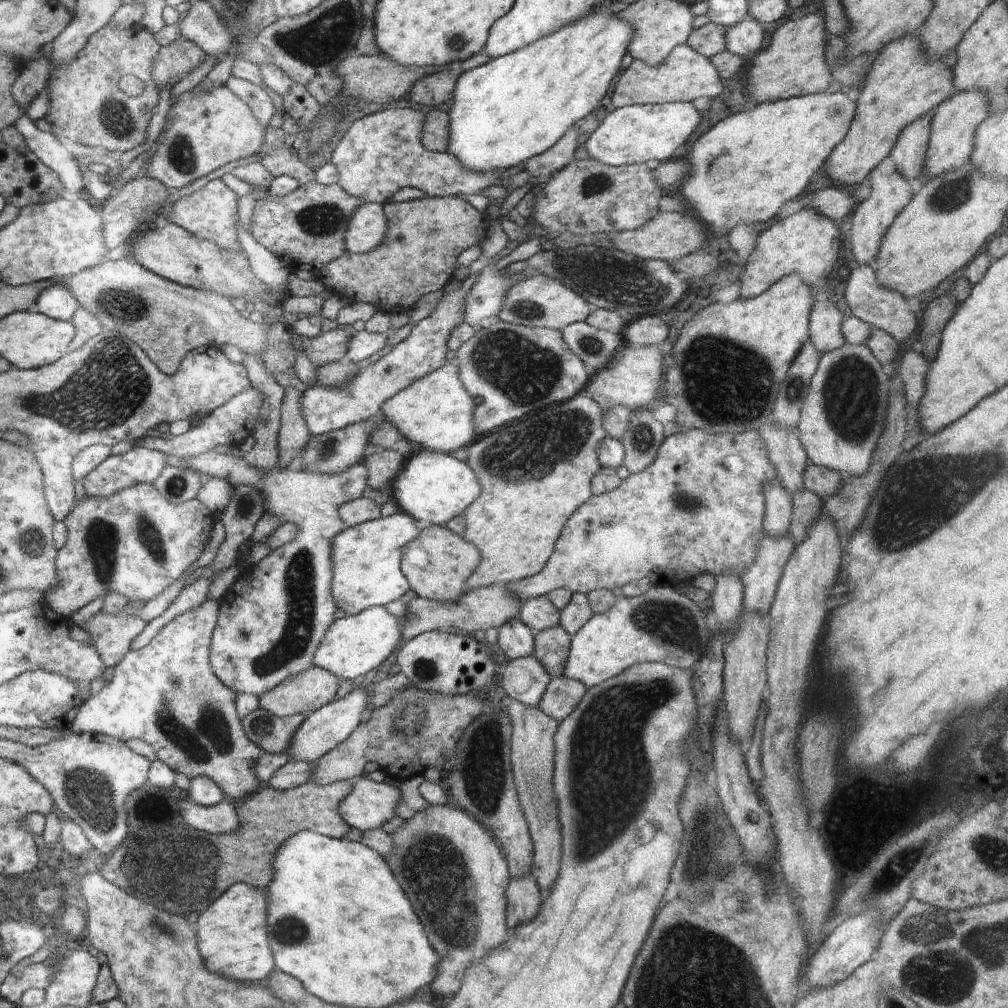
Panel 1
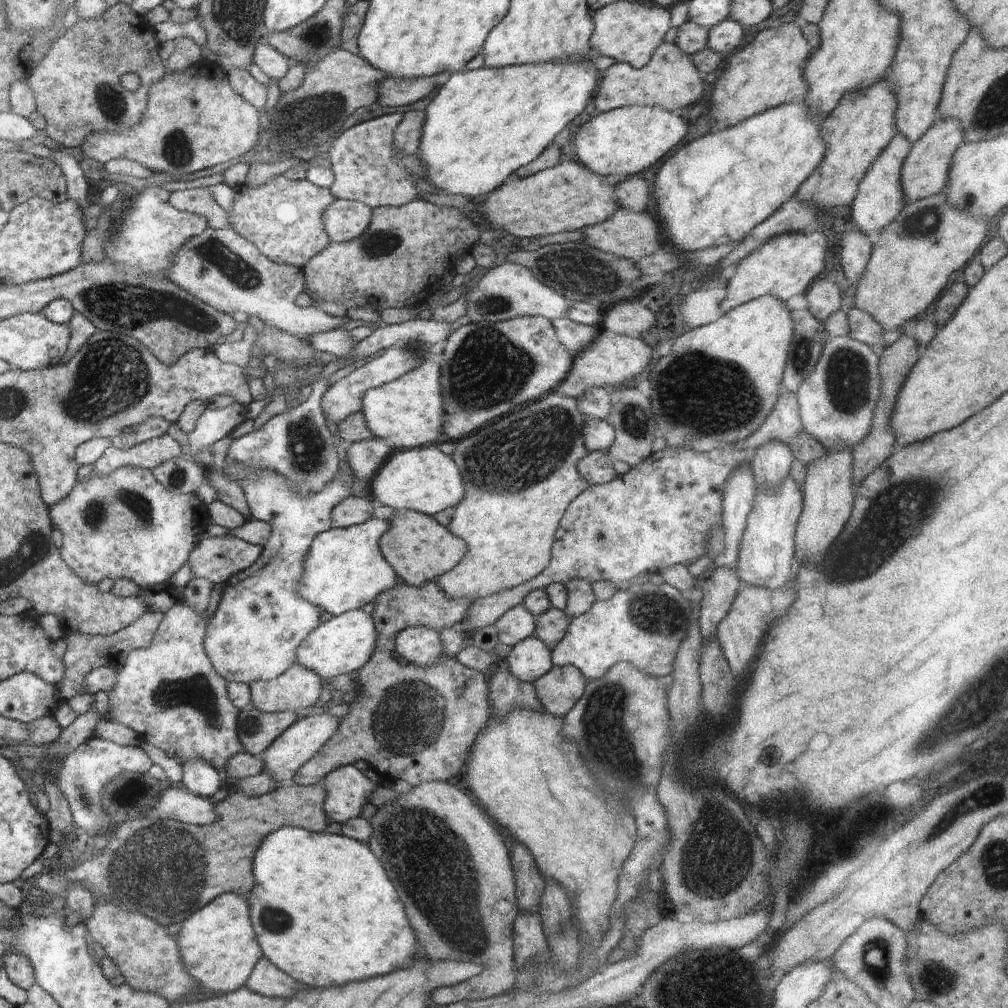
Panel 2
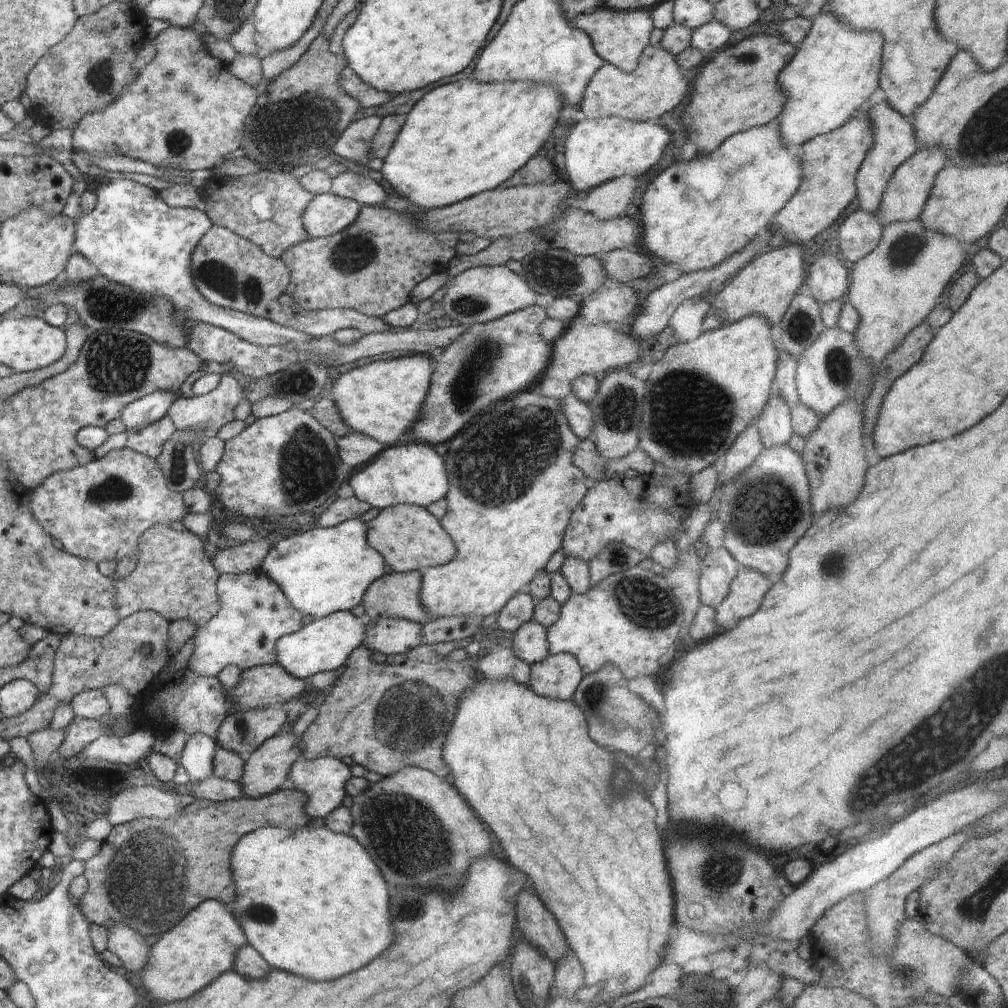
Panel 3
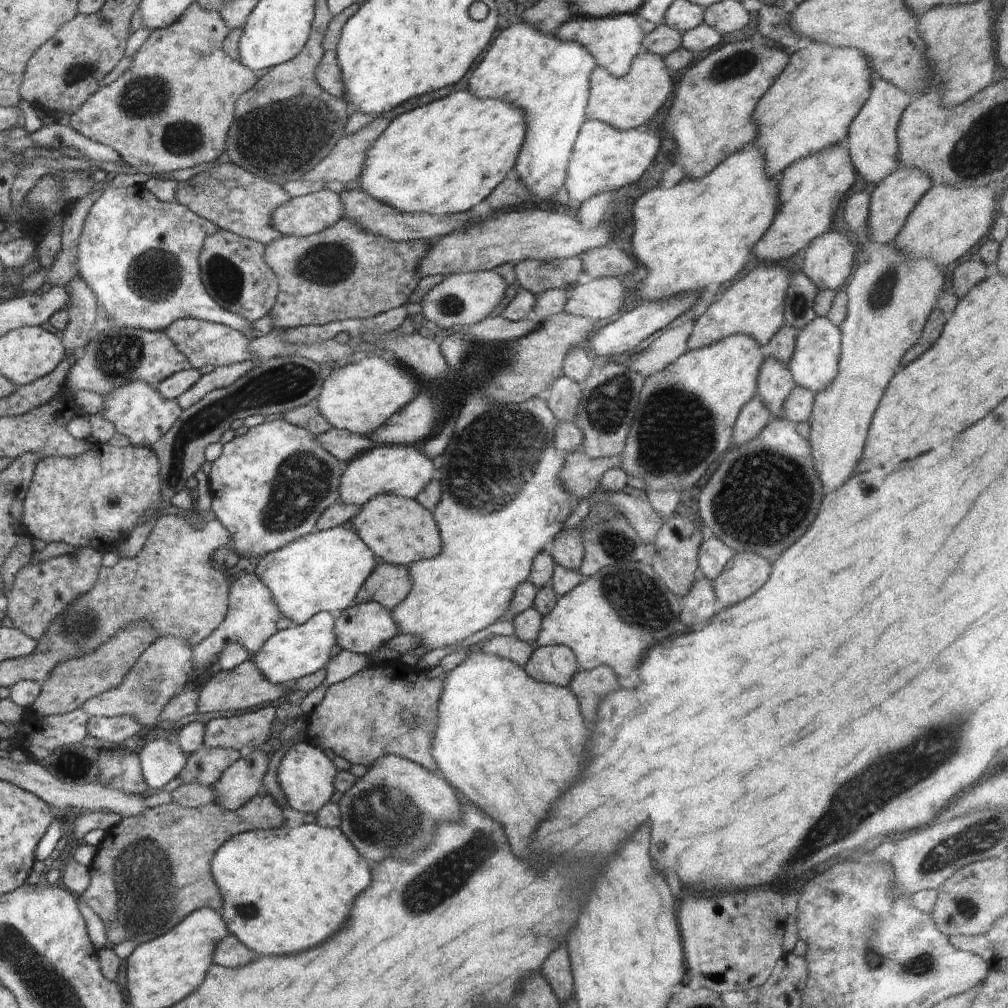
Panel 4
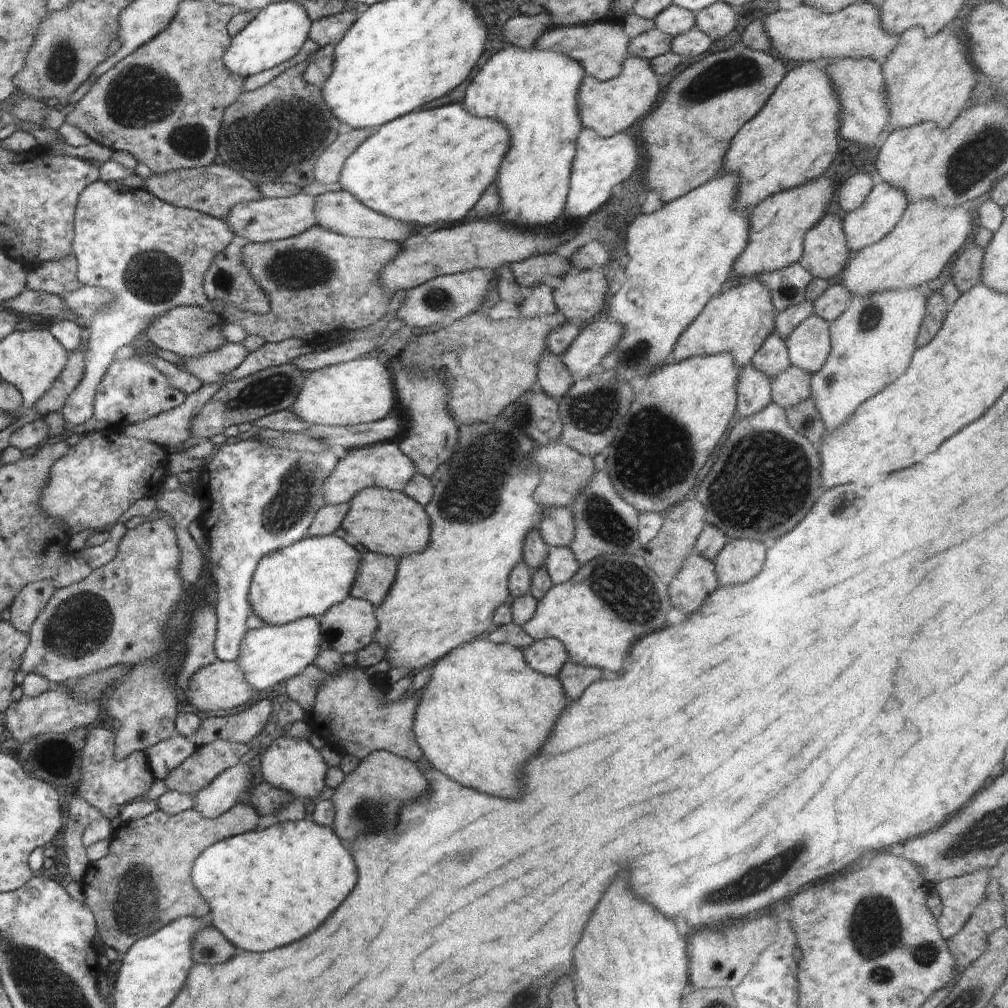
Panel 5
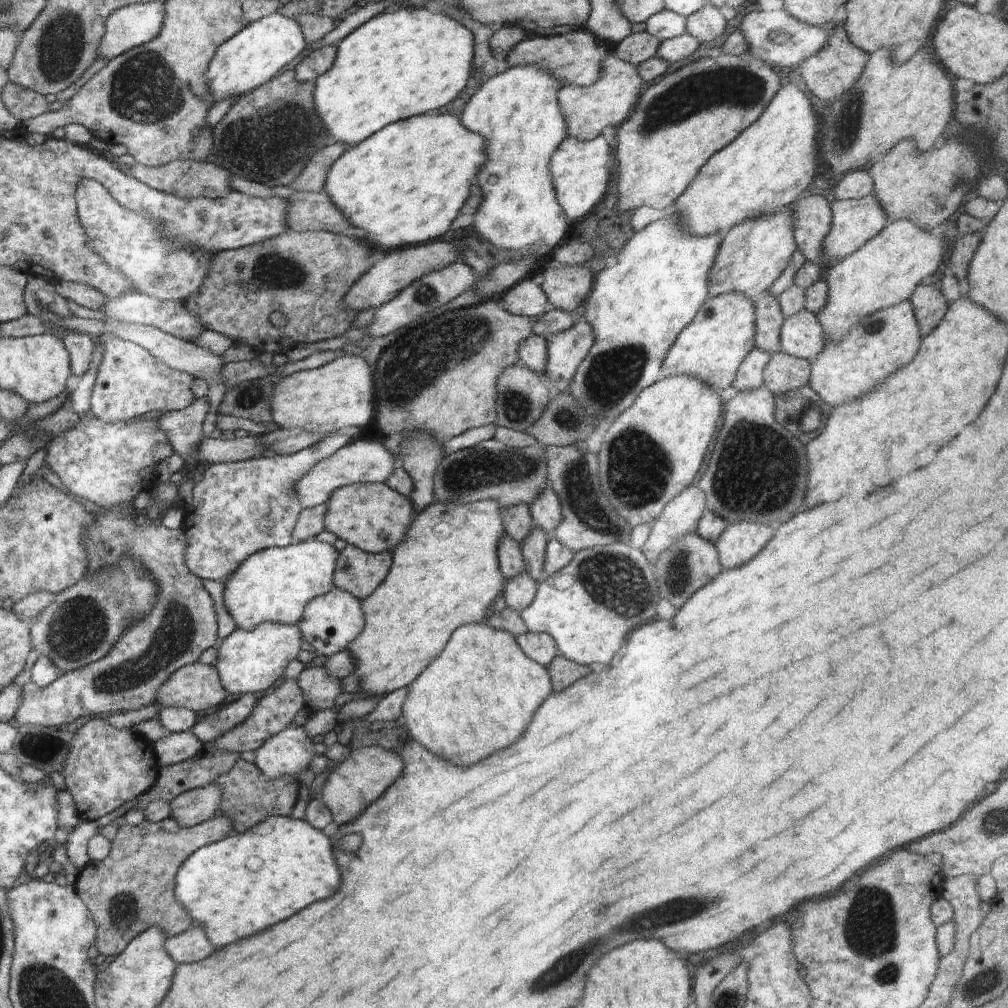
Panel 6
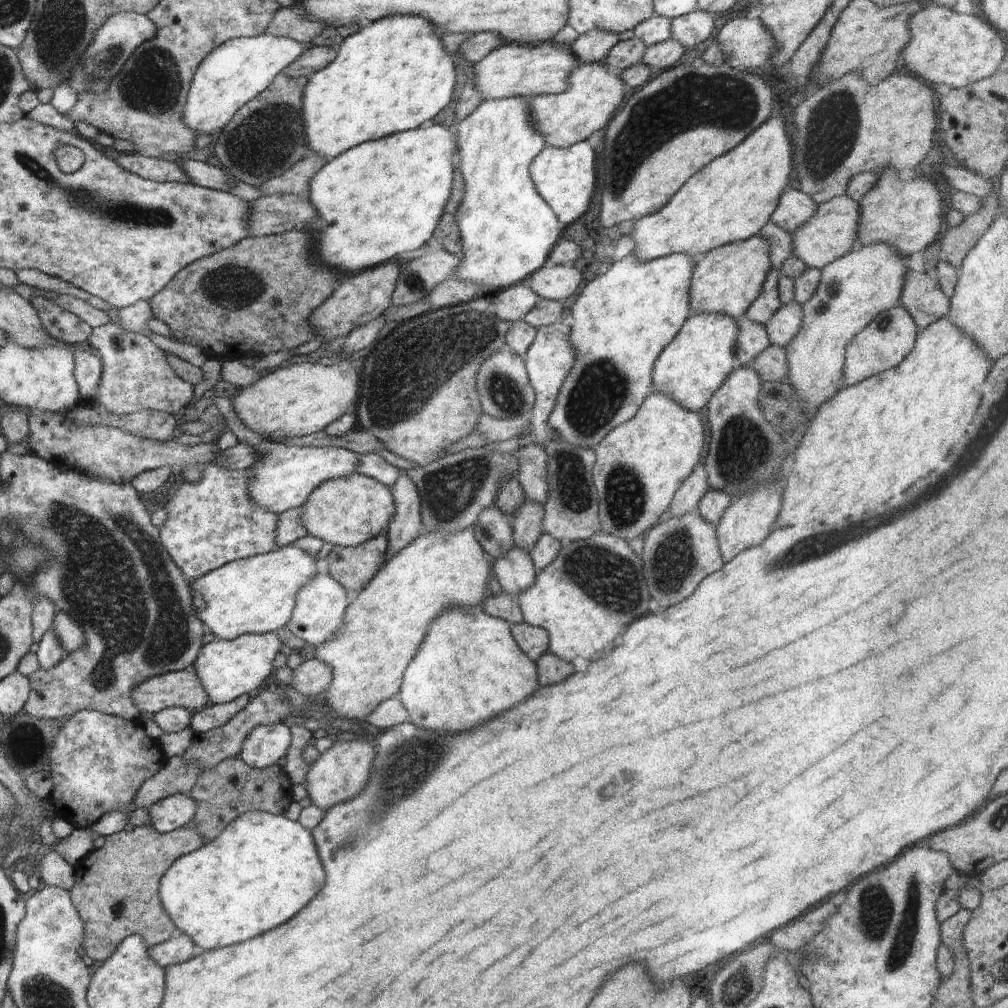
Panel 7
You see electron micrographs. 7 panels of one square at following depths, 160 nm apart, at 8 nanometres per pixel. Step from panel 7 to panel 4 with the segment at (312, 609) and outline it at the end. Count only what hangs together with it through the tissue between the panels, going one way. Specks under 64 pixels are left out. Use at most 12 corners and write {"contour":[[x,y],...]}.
{"contour":[[374,601],[335,617],[339,650],[377,658],[398,632]]}

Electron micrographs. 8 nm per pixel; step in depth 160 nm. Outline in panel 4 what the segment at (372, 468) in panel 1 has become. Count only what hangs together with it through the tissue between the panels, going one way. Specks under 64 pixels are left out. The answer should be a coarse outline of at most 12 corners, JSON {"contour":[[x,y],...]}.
{"contour":[[330,427],[317,443],[343,463],[370,450],[369,436]]}

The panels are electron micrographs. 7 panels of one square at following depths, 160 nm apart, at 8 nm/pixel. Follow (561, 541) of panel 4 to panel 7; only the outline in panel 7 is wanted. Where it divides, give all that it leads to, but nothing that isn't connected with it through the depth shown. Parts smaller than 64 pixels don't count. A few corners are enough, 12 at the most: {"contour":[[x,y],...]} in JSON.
{"contour":[[526,443],[517,455],[517,481],[526,499],[548,494],[545,444]]}

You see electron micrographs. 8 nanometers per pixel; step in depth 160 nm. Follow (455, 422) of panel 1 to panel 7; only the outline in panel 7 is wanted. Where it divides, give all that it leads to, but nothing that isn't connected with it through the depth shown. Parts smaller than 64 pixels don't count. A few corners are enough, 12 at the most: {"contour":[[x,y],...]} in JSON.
{"contour":[[351,360],[295,363],[231,400],[272,439],[324,430],[356,404]]}

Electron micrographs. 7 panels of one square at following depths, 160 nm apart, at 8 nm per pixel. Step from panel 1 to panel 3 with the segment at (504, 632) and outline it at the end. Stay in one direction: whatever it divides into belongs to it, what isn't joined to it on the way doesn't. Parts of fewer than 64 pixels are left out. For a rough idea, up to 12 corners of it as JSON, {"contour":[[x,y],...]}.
{"contour":[[528,590],[514,595],[497,614],[498,633],[515,633],[533,618]]}

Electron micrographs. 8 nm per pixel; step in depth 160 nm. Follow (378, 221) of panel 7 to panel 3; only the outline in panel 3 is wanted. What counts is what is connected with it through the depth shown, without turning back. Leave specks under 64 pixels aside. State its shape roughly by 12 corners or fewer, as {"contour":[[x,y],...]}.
{"contour":[[461,80],[405,115],[388,189],[439,209],[538,154],[563,97]]}

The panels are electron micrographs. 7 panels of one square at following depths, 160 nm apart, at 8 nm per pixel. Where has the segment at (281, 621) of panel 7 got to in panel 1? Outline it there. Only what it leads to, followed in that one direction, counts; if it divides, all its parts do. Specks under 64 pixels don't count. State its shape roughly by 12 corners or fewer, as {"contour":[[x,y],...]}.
{"contour":[[406,512],[332,540],[331,593],[355,615],[410,588],[402,548],[420,536]]}

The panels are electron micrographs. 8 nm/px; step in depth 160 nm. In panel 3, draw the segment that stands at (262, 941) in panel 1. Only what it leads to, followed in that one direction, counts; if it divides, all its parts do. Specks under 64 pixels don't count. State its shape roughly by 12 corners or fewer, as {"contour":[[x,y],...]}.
{"contour":[[200,902],[151,946],[136,978],[157,1005],[234,970],[234,911]]}

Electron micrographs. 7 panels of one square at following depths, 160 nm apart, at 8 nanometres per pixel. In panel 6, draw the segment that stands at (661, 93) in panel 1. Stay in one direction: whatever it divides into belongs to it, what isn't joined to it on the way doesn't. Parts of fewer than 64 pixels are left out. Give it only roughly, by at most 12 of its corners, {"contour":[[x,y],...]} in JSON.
{"contour":[[611,53],[591,86],[557,92],[567,136],[618,126],[640,96],[638,66]]}

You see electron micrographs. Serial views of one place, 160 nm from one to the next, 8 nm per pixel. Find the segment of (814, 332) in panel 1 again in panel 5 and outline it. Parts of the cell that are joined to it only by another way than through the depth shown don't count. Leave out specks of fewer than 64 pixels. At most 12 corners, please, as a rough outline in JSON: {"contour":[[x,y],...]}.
{"contour":[[826,212],[805,234],[799,263],[836,281],[849,250],[841,218]]}

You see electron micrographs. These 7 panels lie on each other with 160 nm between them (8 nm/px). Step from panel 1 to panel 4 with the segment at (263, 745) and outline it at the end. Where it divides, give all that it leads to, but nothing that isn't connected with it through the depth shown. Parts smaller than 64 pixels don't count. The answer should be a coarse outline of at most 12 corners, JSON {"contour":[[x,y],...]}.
{"contour":[[270,704],[240,716],[209,720],[206,748],[245,757],[277,724]]}

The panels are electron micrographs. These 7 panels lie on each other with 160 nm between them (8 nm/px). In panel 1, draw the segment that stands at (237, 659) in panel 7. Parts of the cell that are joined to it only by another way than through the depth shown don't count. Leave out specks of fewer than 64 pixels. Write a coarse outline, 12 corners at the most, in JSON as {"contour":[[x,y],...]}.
{"contour":[[384,607],[336,619],[313,664],[359,682],[401,642]]}

